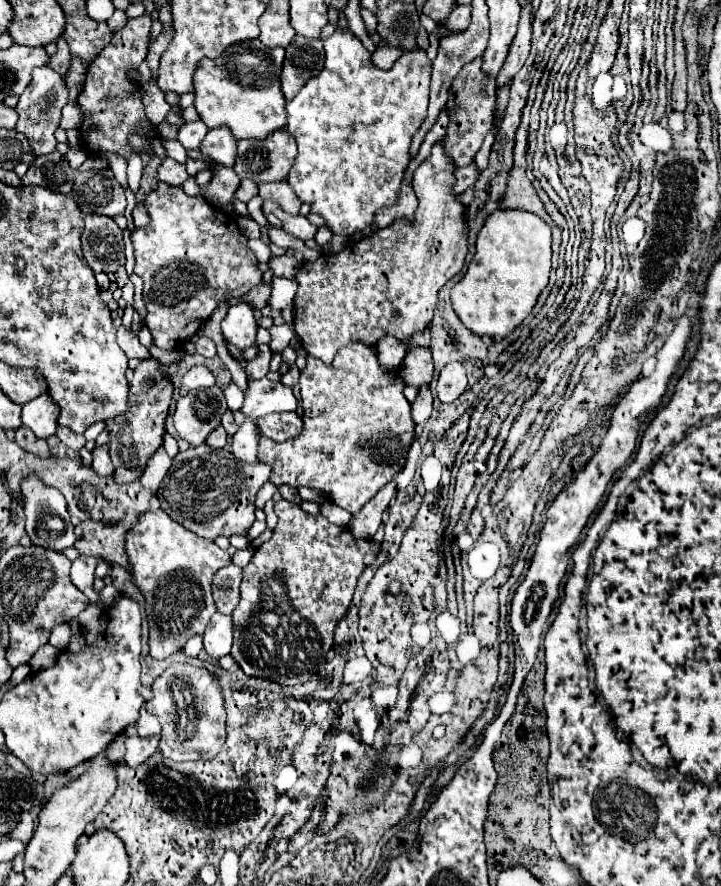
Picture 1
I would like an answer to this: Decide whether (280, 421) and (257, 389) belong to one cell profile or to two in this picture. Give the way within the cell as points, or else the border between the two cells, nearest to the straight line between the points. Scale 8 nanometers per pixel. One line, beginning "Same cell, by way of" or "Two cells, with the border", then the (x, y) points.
Two cells, with the border (255, 420), (261, 418), (262, 416), (270, 415), (274, 412), (296, 411)

